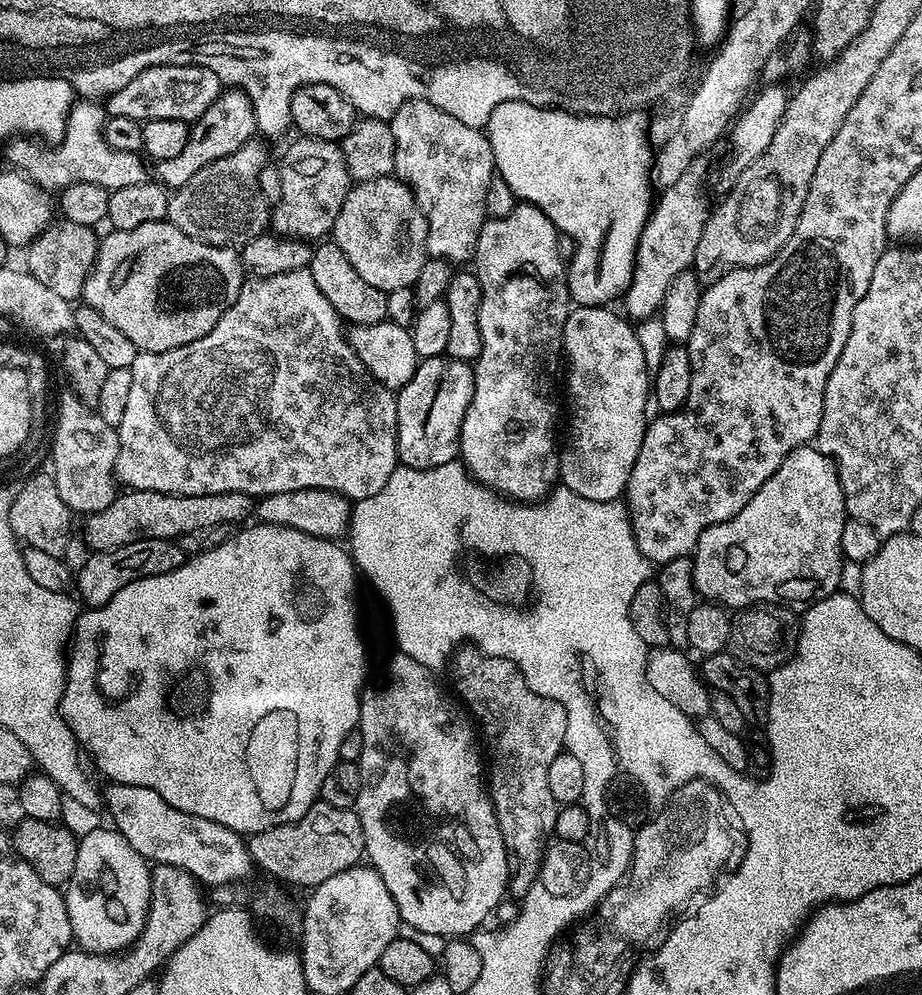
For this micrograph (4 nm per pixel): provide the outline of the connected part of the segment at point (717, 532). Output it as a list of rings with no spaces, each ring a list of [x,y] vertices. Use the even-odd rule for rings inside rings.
[[[815,446],[794,448],[792,453],[782,462],[782,466],[778,466],[778,470],[774,470],[774,474],[756,491],[754,498],[750,498],[750,502],[746,502],[746,506],[742,506],[742,510],[737,516],[721,524],[710,526],[700,535],[700,541],[696,543],[695,553],[691,557],[696,591],[705,601],[719,604],[728,610],[733,610],[732,608],[743,610],[763,603],[784,606],[797,606],[796,604],[801,604],[801,606],[807,606],[817,600],[832,596],[841,587],[840,575],[843,574],[844,567],[846,567],[844,553],[840,550],[842,526],[845,519],[844,495],[840,485],[840,476],[836,472],[836,461],[831,456],[822,454]]]

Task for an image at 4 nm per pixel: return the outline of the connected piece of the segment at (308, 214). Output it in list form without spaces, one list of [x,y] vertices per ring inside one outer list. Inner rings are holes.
[[[311,138],[297,139],[278,161],[282,196],[271,209],[270,224],[281,237],[316,242],[331,233],[338,218],[338,210],[342,210],[342,202],[346,202],[346,194],[354,181],[339,143]]]

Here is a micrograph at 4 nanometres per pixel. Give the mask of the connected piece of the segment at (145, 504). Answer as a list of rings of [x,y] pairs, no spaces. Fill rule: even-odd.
[[[124,490],[117,495],[114,502],[110,502],[110,506],[106,506],[106,510],[93,512],[87,517],[88,525],[84,528],[84,536],[92,550],[121,548],[139,540],[176,540],[180,536],[192,535],[195,537],[219,524],[243,525],[247,521],[244,519],[250,516],[253,508],[253,497],[247,496],[245,492],[175,496],[169,492]]]

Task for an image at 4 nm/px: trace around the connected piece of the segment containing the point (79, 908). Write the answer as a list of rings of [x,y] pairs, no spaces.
[[[75,860],[75,868],[64,893],[73,939],[83,951],[100,955],[118,954],[131,947],[144,930],[151,900],[144,900],[144,896],[116,900],[116,880],[124,880],[124,888],[132,888],[132,880],[128,880],[128,876],[92,876],[92,860]]]

